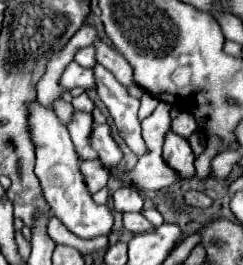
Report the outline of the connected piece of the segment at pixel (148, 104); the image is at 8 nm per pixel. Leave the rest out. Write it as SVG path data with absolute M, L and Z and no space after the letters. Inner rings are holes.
M146 92L140 99L140 103L138 118L140 118L140 120L144 120L146 115L150 115L154 111L156 106L159 104L159 101L157 98L154 98L154 96Z

